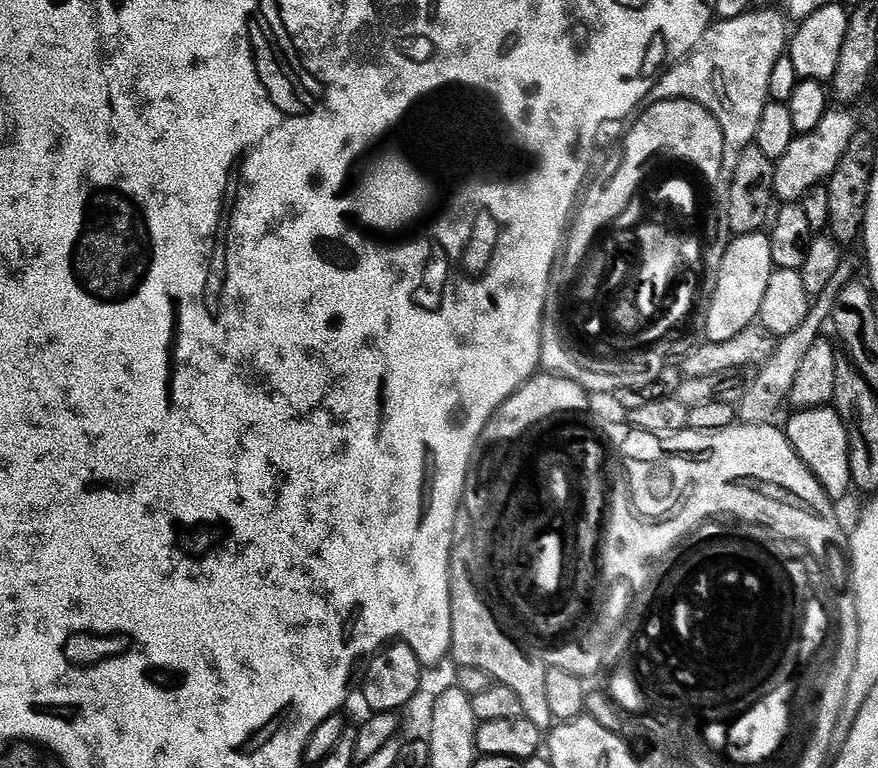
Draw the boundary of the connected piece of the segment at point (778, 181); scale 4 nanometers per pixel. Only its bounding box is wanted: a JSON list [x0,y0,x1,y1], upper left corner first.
[770,110,858,204]

